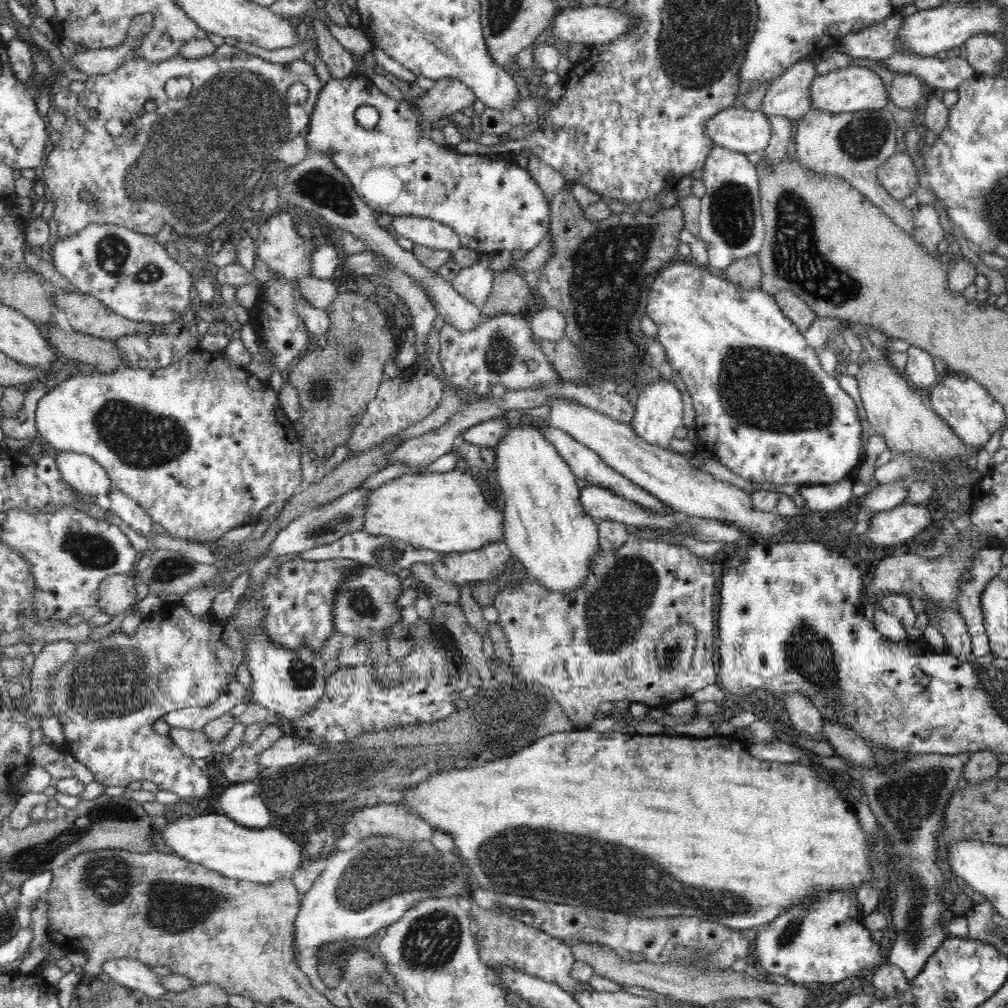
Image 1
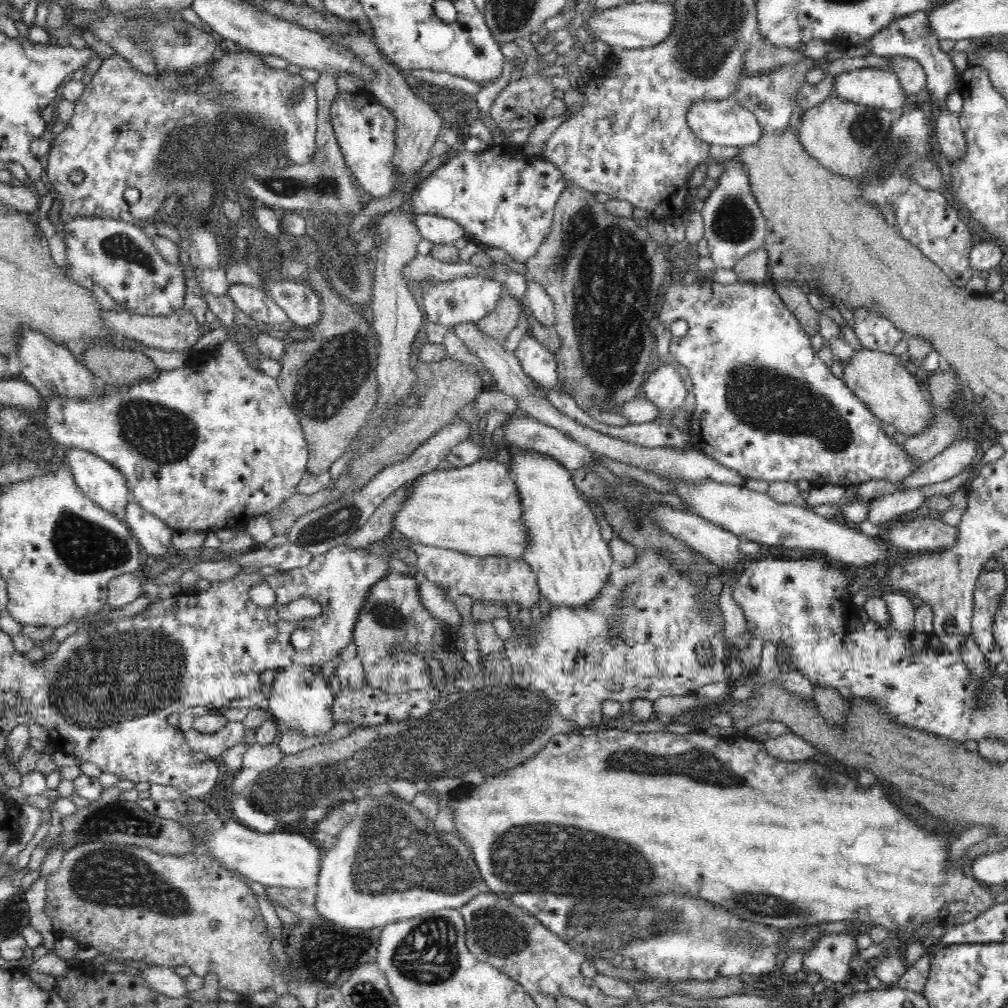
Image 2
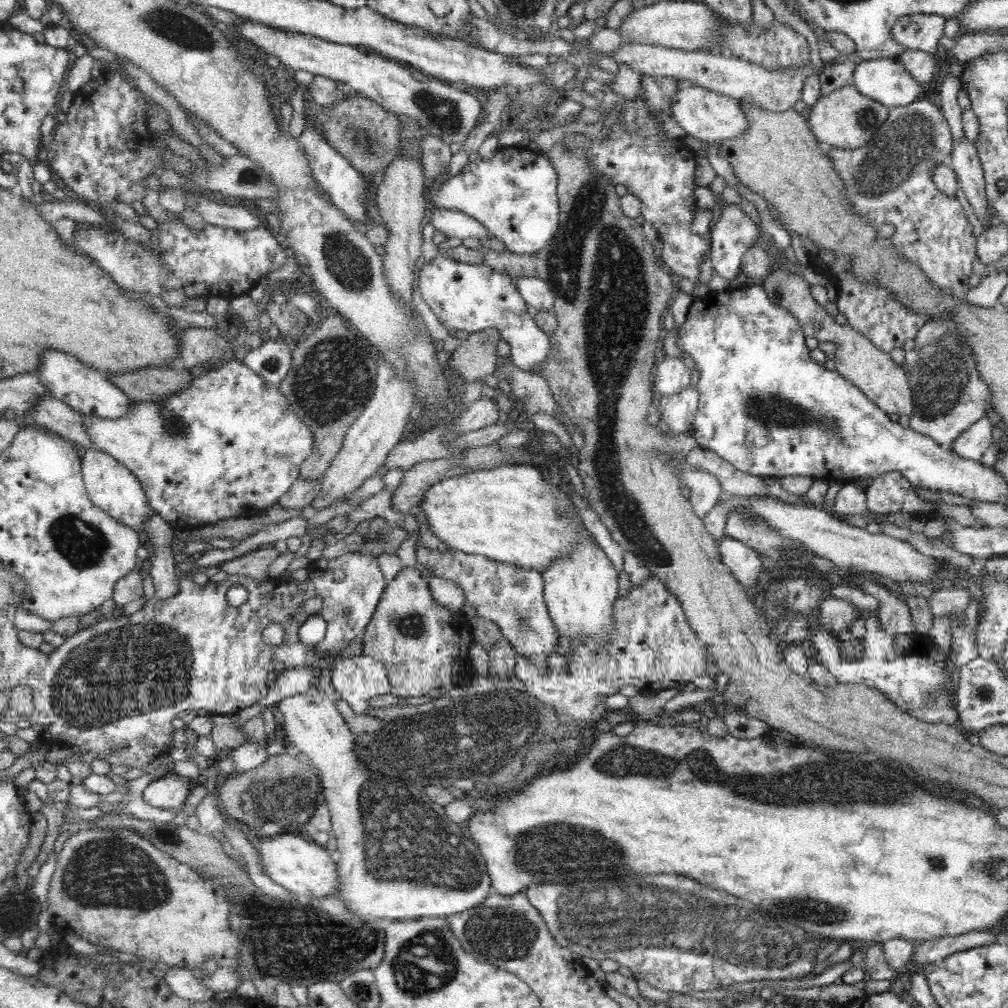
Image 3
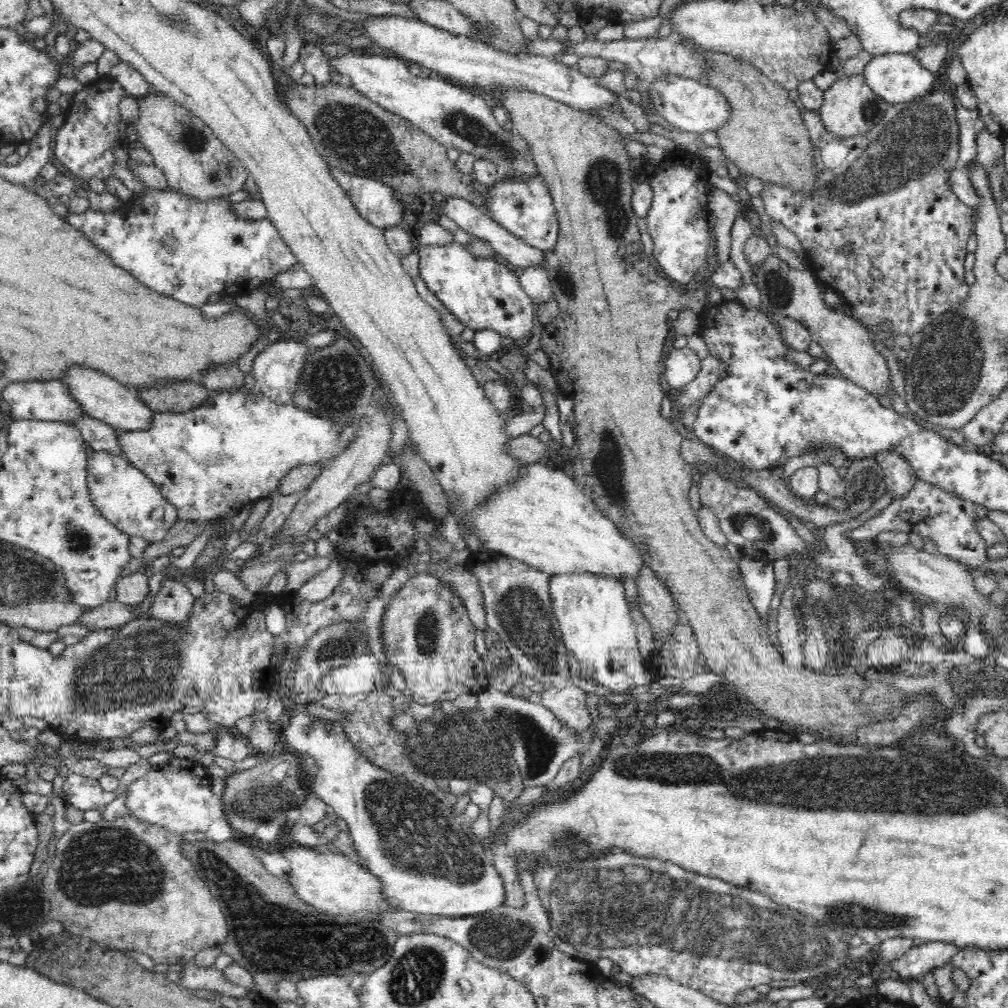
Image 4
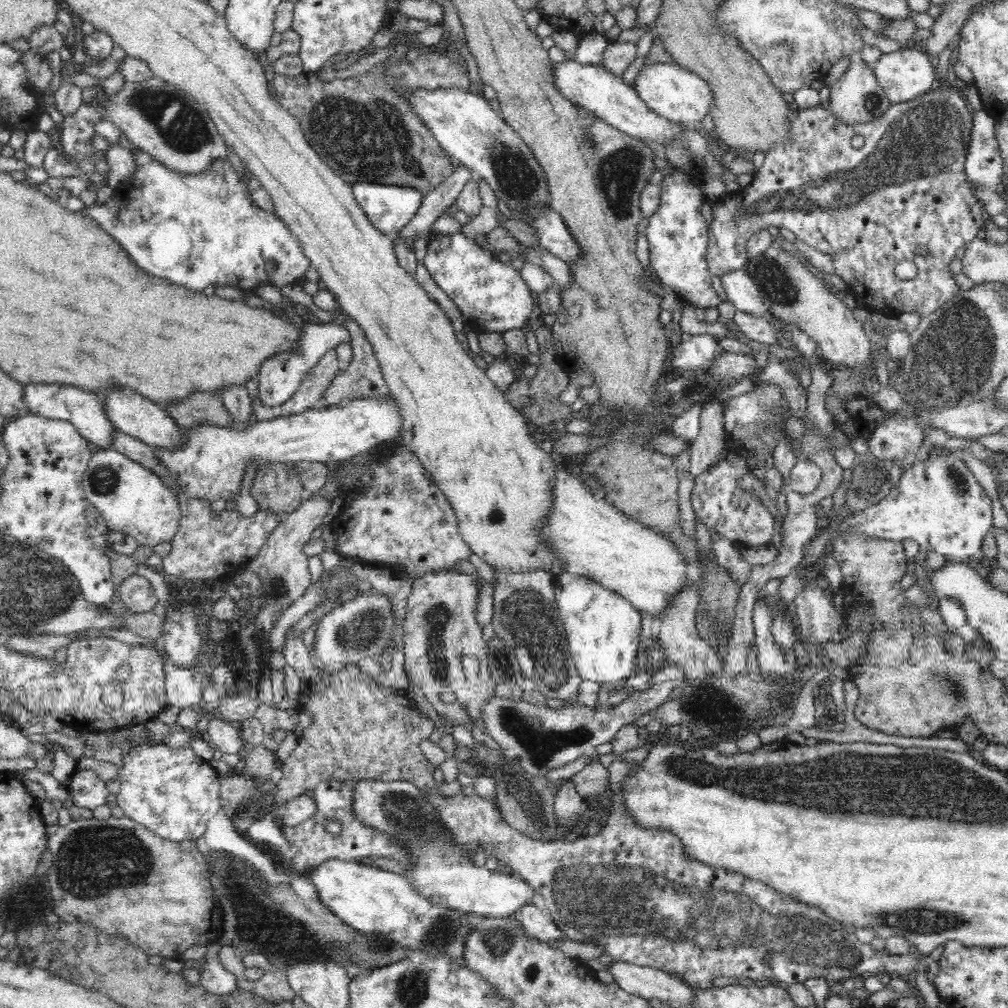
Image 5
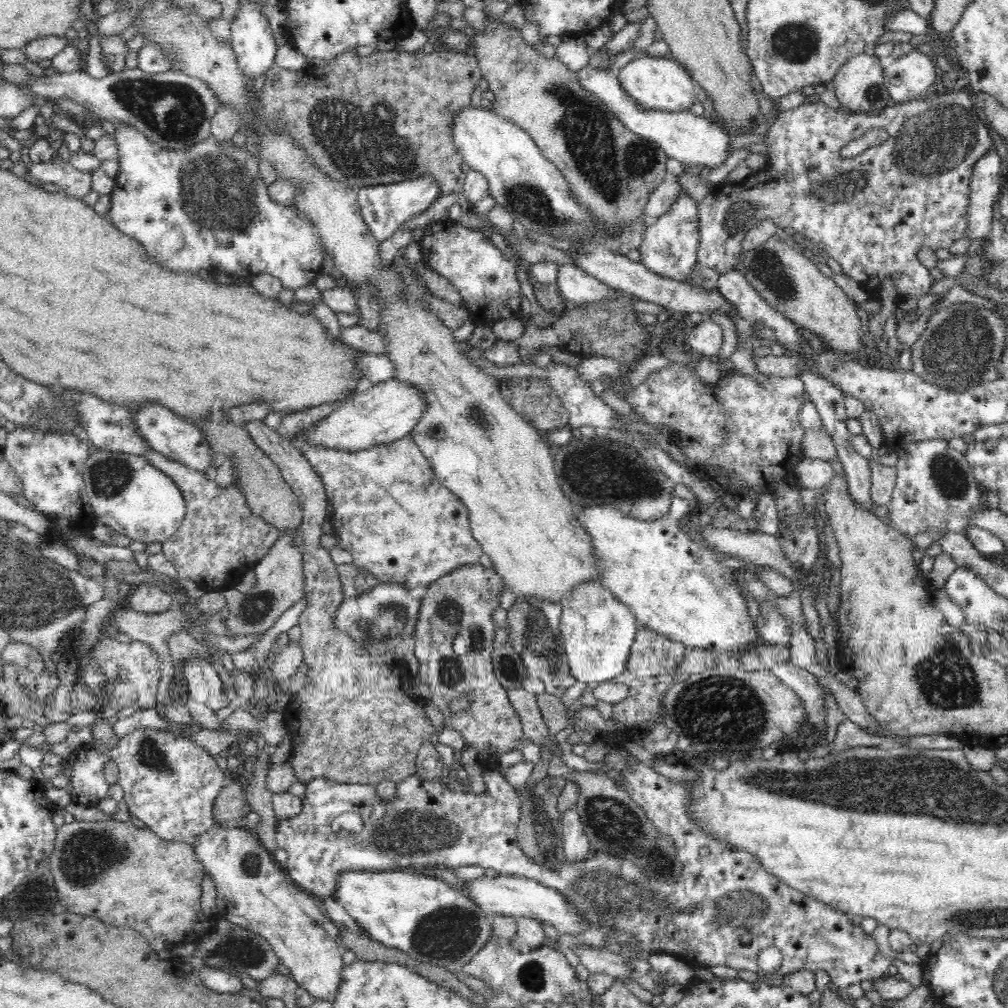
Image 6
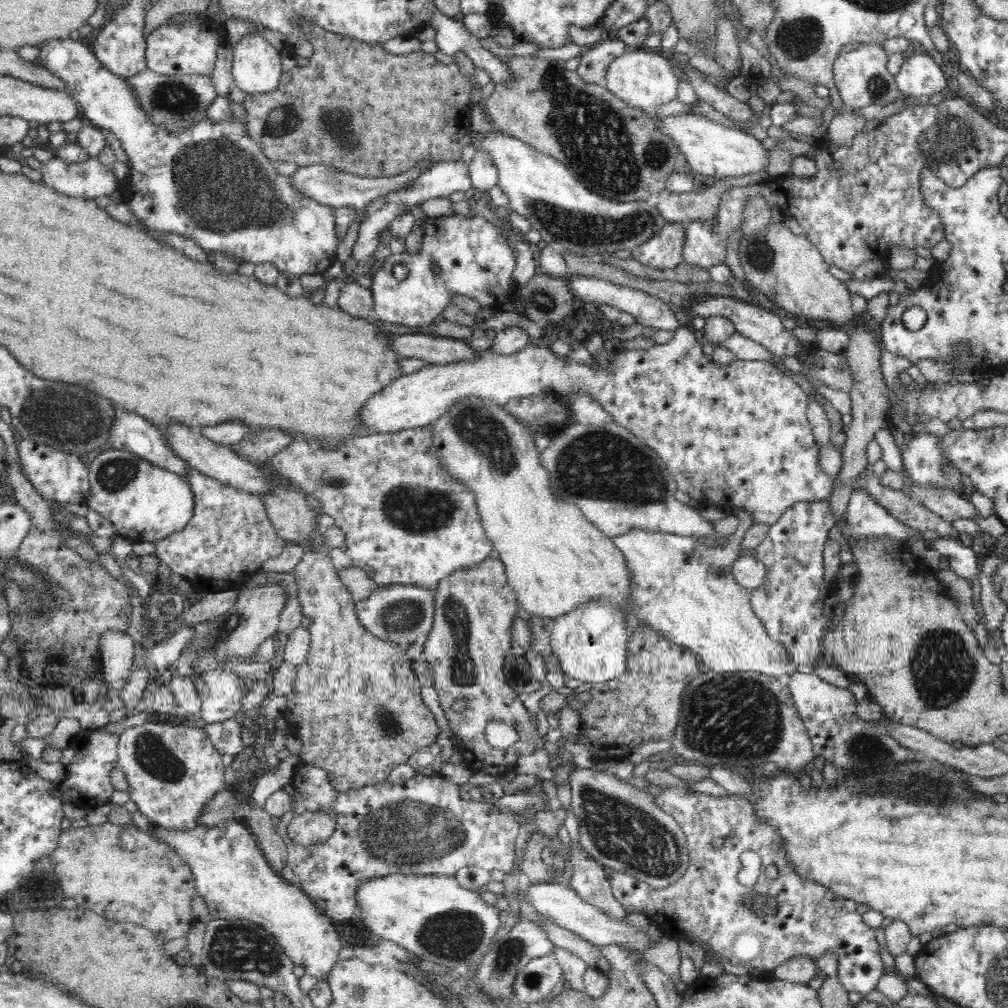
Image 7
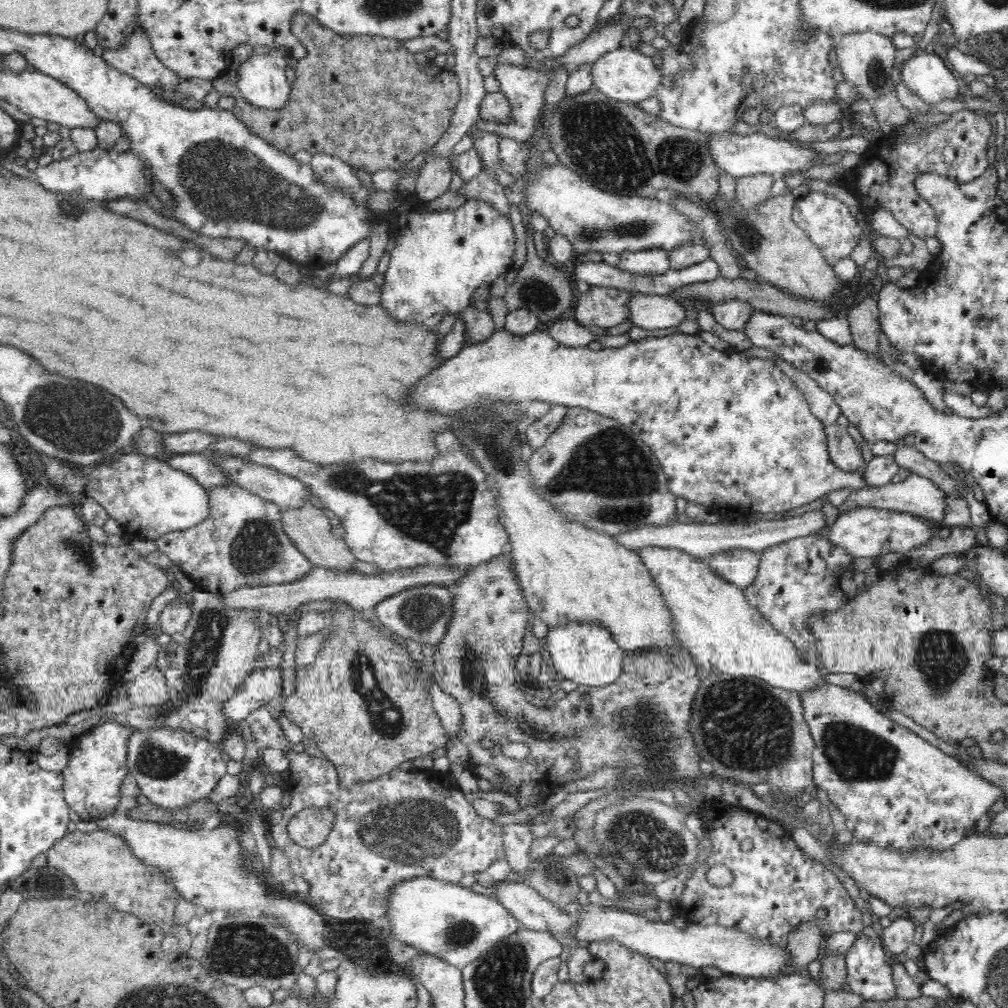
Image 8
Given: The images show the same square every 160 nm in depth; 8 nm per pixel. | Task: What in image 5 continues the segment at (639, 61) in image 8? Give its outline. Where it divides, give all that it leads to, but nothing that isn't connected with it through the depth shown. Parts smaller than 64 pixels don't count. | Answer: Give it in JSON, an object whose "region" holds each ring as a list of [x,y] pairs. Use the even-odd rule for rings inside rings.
{"region":[[[658,63],[646,66],[634,78],[634,88],[638,96],[656,114],[671,122],[696,124],[704,120],[712,102],[709,84],[698,74],[680,67],[678,64]]]}

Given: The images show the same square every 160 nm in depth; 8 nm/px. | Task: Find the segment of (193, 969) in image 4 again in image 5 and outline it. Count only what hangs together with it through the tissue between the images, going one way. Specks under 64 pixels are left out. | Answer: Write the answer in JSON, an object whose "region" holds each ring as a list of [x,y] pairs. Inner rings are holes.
{"region":[[[208,944],[204,960],[199,984],[206,988],[209,994],[230,994],[238,989],[237,977],[218,962],[218,954],[212,952],[212,944]]]}

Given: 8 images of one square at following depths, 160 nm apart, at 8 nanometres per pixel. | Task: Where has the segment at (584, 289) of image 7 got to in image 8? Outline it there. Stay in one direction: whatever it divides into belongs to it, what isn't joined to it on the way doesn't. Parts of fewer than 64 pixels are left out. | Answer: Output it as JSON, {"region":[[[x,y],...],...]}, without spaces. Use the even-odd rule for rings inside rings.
{"region":[[[641,293],[631,302],[632,322],[646,330],[680,326],[686,320],[686,310],[670,296],[646,295]]]}

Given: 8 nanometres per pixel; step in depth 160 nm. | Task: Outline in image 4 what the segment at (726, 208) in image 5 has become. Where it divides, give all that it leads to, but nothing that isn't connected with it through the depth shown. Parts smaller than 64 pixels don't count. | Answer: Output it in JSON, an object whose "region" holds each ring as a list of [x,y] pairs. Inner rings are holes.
{"region":[[[938,90],[938,92],[932,92],[932,94],[926,93],[924,96],[919,96],[910,102],[889,105],[880,124],[877,123],[872,130],[868,130],[864,134],[858,134],[850,138],[838,138],[838,135],[834,135],[827,130],[817,111],[806,111],[801,117],[806,129],[808,129],[813,147],[815,181],[812,190],[794,191],[790,185],[778,185],[770,181],[763,181],[764,190],[760,192],[760,196],[762,196],[762,202],[764,202],[762,204],[764,214],[768,214],[770,218],[776,219],[778,224],[782,224],[782,226],[794,232],[804,248],[808,269],[817,276],[820,282],[839,292],[844,303],[852,307],[852,316],[862,322],[867,330],[870,330],[870,334],[875,331],[878,323],[884,321],[891,321],[894,331],[898,334],[906,333],[910,336],[919,333],[924,326],[932,322],[932,319],[940,316],[943,312],[951,311],[957,303],[962,302],[971,287],[966,283],[963,260],[967,253],[966,242],[974,232],[975,210],[960,201],[960,197],[952,191],[951,185],[952,170],[959,167],[961,133],[957,106],[957,98],[952,96],[950,92],[946,92],[946,90]],[[832,140],[842,140],[842,142],[848,144],[848,148],[852,148],[852,154],[848,156],[848,160],[840,168],[826,168],[824,162],[822,162],[822,148],[824,148],[824,144],[828,144]],[[846,244],[851,246],[849,255],[840,252],[840,248],[846,246]]]}

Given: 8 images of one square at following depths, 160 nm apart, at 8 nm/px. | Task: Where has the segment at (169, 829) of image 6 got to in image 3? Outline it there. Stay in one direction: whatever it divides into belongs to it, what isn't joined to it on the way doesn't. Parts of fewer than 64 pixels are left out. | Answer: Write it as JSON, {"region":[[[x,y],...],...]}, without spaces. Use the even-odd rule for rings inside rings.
{"region":[[[173,772],[158,778],[158,780],[153,780],[143,792],[143,799],[154,808],[169,810],[172,814],[179,814],[180,810],[188,804],[188,798],[192,796],[192,788],[195,787],[192,782],[188,780],[182,780],[180,776],[176,776]]]}

